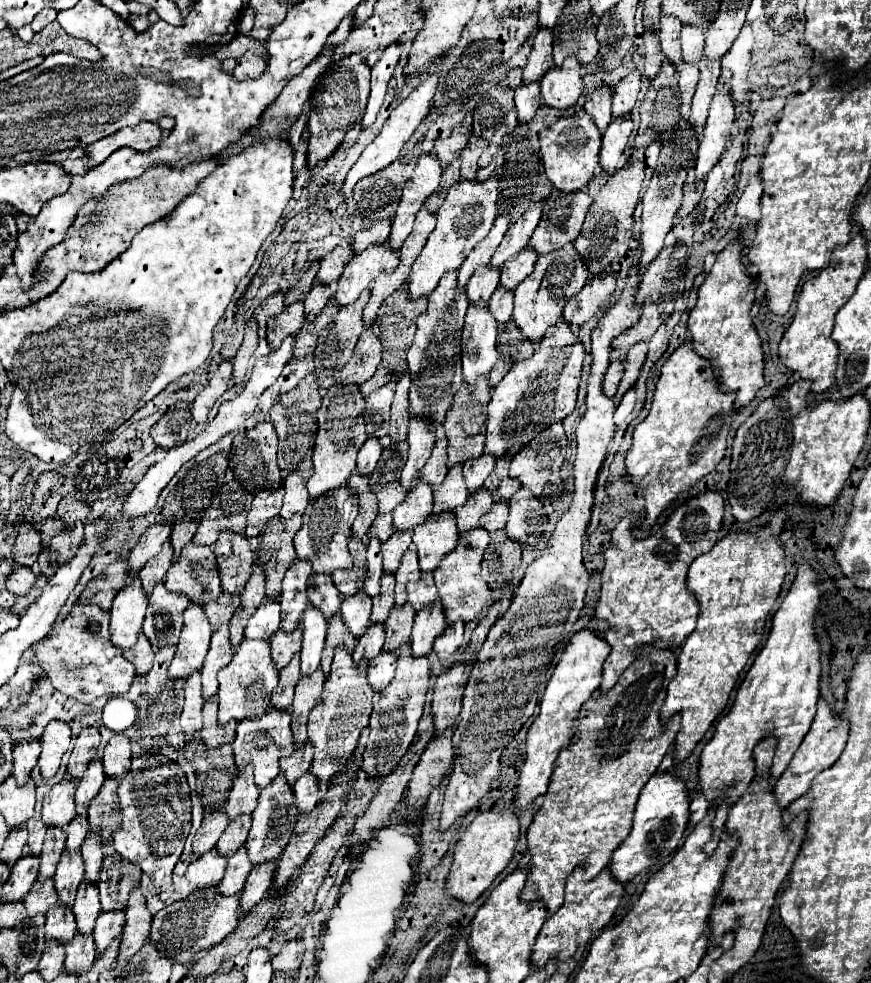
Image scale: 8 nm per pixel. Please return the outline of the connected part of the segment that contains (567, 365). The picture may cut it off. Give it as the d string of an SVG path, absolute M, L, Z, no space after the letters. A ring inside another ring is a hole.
M560 318L536 344L534 356L514 362L510 372L492 390L492 400L488 404L486 452L498 458L504 454L516 454L546 426L562 422L574 410L586 352L578 336L572 332L570 324Z

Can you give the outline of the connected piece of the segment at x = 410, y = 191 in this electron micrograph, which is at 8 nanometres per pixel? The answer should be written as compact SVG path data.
M426 152L418 158L418 164L416 164L412 176L404 184L402 200L392 218L392 232L388 238L392 248L398 250L404 244L404 240L408 238L408 234L412 232L414 218L416 218L418 210L422 208L422 204L428 200L428 196L438 188L442 170L444 170L442 162L432 152Z

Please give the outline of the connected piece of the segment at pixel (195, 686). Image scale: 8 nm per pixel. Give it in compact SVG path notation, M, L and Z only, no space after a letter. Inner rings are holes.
M192 672L186 680L186 702L180 714L180 724L186 736L194 736L202 728L202 688L200 688L200 672Z

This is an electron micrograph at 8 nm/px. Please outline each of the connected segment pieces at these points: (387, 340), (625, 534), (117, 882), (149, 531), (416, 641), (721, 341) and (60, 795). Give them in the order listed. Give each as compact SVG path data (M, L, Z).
M406 282L380 306L376 326L384 346L384 364L392 364L392 348L410 348L416 330L416 318L424 312L426 302L426 298L410 300Z
M706 492L700 494L698 498L688 500L684 506L680 506L662 528L658 528L656 534L652 534L646 540L636 540L632 536L630 524L636 524L636 520L628 514L626 518L620 520L620 524L612 532L610 548L604 552L606 566L602 570L602 590L600 598L596 602L596 622L592 630L604 638L612 652L604 662L604 676L600 684L600 694L606 694L620 678L620 674L636 660L638 648L644 644L652 644L660 650L668 648L678 648L682 642L690 636L690 632L696 628L696 618L698 618L698 604L696 598L686 590L686 572L694 558L698 558L704 552L710 552L712 546L718 542L720 530L722 530L722 516L724 516L724 500L718 492Z
M106 856L98 880L98 890L100 890L100 900L102 900L102 910L116 910L122 908L128 900L128 894L136 884L140 884L140 866L118 856Z
M154 522L150 528L146 528L146 532L140 536L138 544L132 548L130 556L128 556L128 564L130 564L130 576L136 576L138 570L152 558L156 556L156 552L160 552L162 542L166 542L166 538L170 538L172 534L172 522Z
M436 600L432 604L426 604L414 620L412 628L412 654L414 656L428 656L432 650L432 644L436 636L446 628L446 616L442 604Z
M740 240L730 242L716 258L710 276L698 290L698 304L688 318L688 342L694 352L712 364L714 378L724 392L736 394L736 410L746 408L764 386L764 354L760 338L750 320L756 284L742 264Z
M64 776L58 784L50 788L50 792L44 796L44 808L42 808L44 824L54 828L68 828L70 820L76 814L74 792L76 792L76 780L72 776Z

